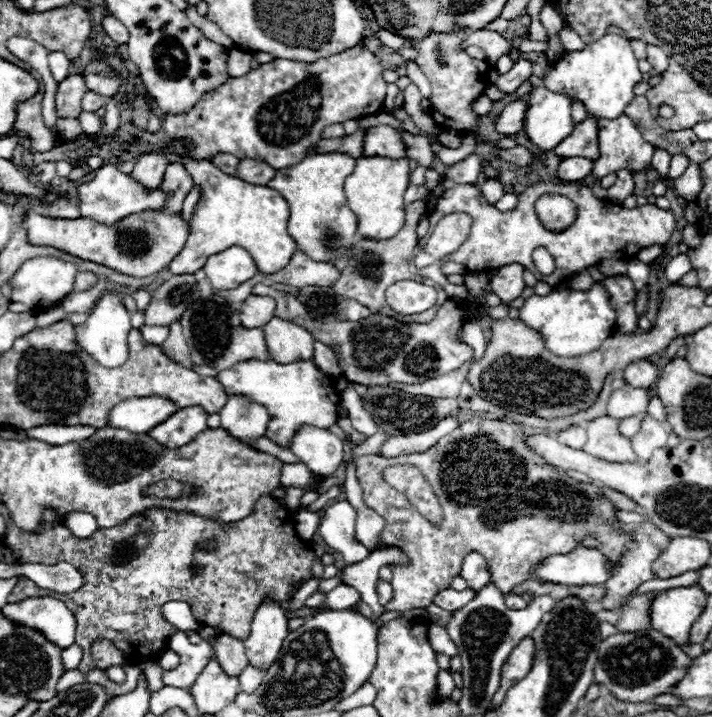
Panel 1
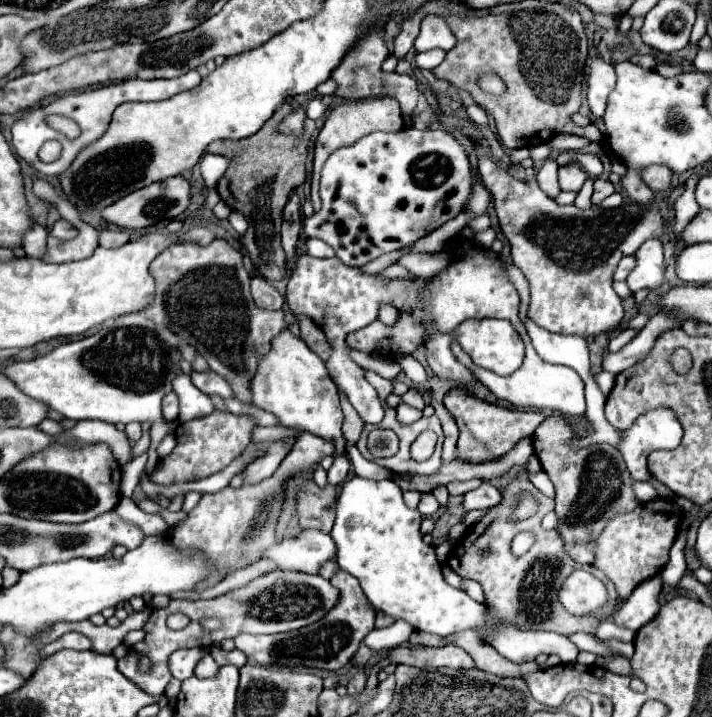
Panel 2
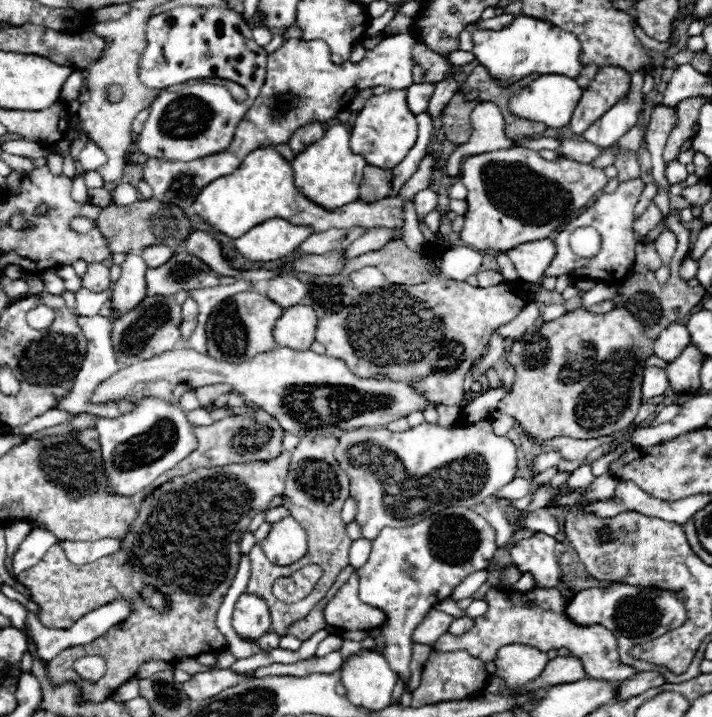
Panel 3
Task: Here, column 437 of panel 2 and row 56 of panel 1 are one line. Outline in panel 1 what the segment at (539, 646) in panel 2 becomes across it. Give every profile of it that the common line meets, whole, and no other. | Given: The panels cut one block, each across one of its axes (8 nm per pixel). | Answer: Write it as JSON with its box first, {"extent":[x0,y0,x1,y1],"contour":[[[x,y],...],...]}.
{"extent":[544,34,642,118],"contour":[[[606,34],[584,46],[578,52],[562,52],[554,62],[548,62],[544,70],[544,84],[554,92],[564,92],[570,98],[582,102],[588,114],[598,118],[616,118],[624,114],[624,108],[634,100],[634,86],[642,82],[638,60],[630,48],[630,40],[618,34]]]}

